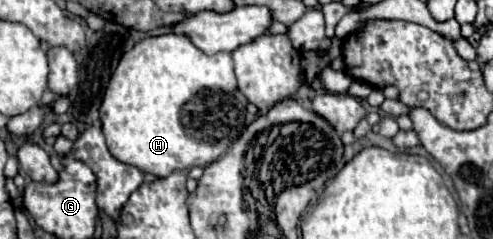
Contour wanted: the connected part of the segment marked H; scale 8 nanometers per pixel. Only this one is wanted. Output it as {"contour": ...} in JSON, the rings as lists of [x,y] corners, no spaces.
{"contour":[[[167,33],[139,41],[121,57],[111,75],[109,87],[105,89],[99,117],[107,149],[117,161],[155,177],[167,177],[177,169],[189,169],[195,165],[205,167],[221,157],[245,127],[245,107],[247,99],[237,89],[231,53],[205,55],[185,35]]]}

